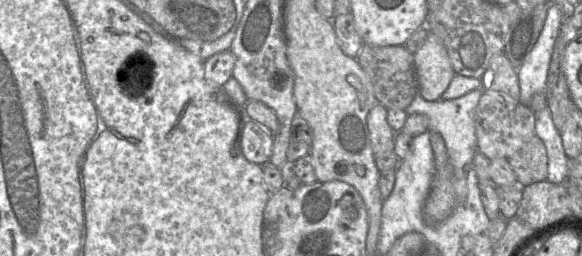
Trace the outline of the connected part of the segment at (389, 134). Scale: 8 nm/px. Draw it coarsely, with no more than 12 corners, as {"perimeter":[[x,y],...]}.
{"perimeter":[[374,106],[367,126],[374,157],[393,151],[387,108]]}

